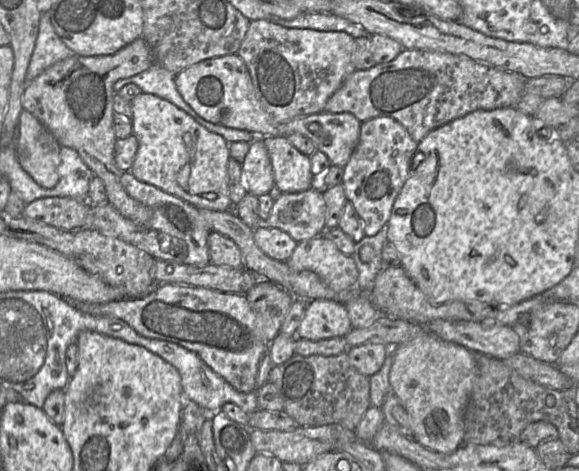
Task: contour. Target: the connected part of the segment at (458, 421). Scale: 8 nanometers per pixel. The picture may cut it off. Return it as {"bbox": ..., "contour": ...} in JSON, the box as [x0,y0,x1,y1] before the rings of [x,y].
{"bbox":[390,332,478,453],"contour":[[[426,332],[400,344],[390,372],[392,390],[406,409],[413,438],[439,453],[452,453],[464,444],[464,418],[478,375],[475,352]]]}

